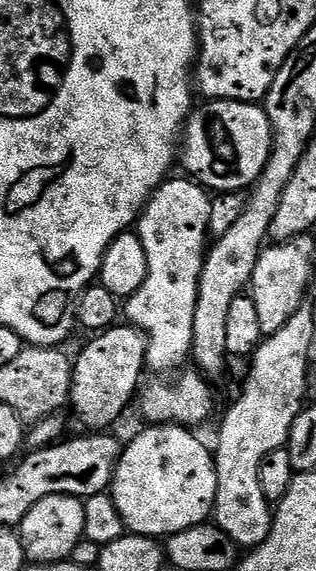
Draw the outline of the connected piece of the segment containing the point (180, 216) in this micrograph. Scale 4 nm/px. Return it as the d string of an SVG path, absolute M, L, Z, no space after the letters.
M169 179L163 185L159 185L149 197L148 204L145 205L134 229L142 239L142 247L146 247L148 274L146 283L142 283L142 287L138 287L138 291L133 297L127 298L126 317L128 313L127 320L147 336L148 359L146 365L151 372L153 369L156 375L171 374L185 364L184 360L186 362L189 360L194 339L194 307L198 307L200 277L204 273L206 254L210 248L212 197L204 186L196 184L191 179L183 180Z

